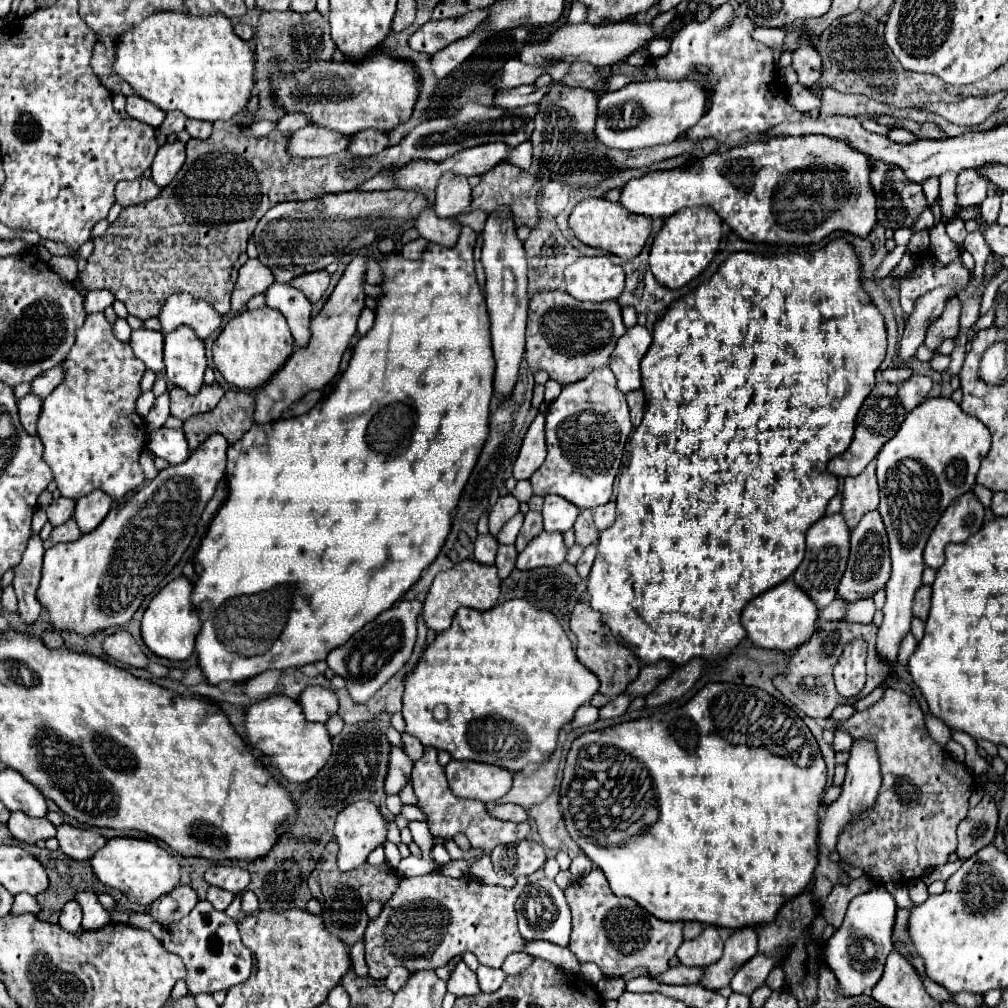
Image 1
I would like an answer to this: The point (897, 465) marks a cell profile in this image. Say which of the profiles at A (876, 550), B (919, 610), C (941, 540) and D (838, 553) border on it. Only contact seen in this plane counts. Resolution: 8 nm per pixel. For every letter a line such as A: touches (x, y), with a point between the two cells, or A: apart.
A: touches (888, 545)
B: touches (913, 601)
C: touches (936, 524)
D: apart

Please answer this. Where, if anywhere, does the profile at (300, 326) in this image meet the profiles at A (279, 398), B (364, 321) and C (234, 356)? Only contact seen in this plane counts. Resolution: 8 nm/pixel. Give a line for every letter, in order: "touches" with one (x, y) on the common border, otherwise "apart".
A: touches (310, 336)
B: apart
C: touches (286, 322)

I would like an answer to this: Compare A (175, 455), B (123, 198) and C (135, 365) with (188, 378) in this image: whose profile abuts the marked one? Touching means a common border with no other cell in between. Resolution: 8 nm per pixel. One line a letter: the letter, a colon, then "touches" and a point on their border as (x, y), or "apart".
A: apart
B: apart
C: apart

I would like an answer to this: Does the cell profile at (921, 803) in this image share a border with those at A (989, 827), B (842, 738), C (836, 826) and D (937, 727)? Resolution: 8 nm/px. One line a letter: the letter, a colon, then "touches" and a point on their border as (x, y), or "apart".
A: touches (957, 829)
B: touches (848, 731)
C: touches (880, 770)
D: touches (931, 734)

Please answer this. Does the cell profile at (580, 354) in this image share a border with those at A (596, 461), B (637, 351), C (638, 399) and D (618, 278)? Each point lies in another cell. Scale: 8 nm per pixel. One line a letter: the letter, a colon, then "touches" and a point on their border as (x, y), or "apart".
A: touches (586, 376)
B: touches (614, 346)
C: apart
D: touches (586, 300)

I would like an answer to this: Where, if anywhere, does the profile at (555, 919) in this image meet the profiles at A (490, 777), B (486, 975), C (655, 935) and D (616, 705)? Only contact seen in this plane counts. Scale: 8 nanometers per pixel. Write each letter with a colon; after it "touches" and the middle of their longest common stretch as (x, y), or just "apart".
A: apart
B: apart
C: touches (570, 916)
D: apart

